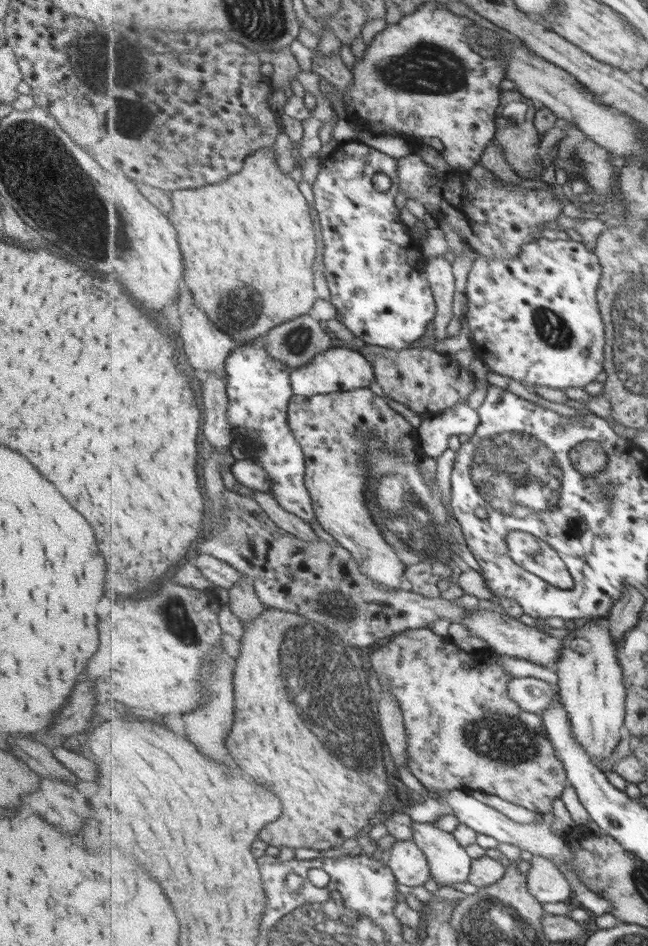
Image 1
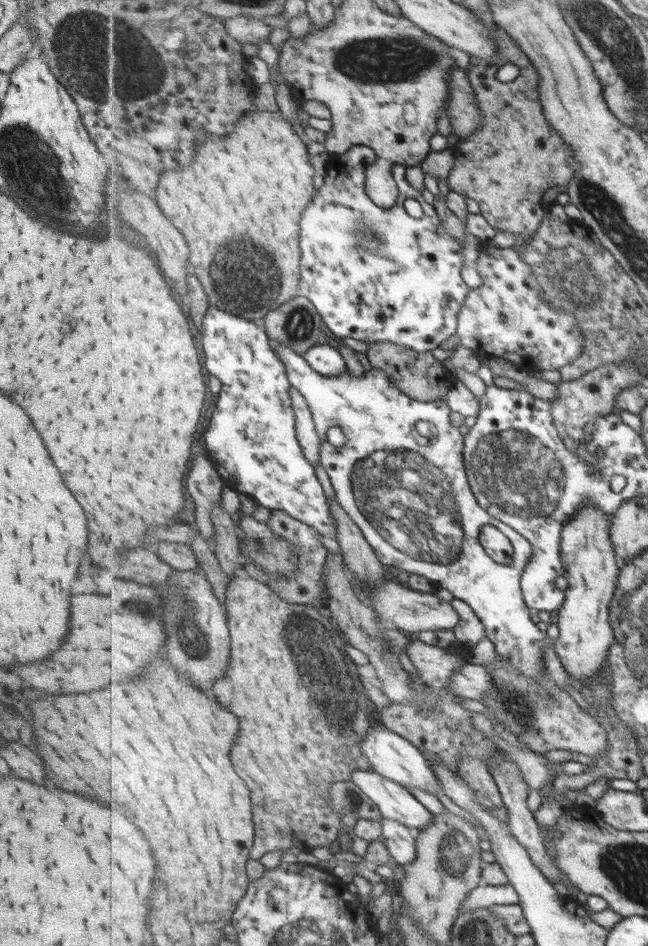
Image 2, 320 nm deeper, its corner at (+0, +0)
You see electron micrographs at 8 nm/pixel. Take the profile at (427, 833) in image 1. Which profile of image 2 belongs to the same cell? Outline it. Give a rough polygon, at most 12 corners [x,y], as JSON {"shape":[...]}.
{"shape":[[375,770],[353,781],[383,818],[409,828],[434,815],[402,784]]}

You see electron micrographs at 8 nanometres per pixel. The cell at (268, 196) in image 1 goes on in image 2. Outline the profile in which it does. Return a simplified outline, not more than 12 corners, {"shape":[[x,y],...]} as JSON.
{"shape":[[255,110],[160,176],[215,306],[302,290],[307,141]]}

